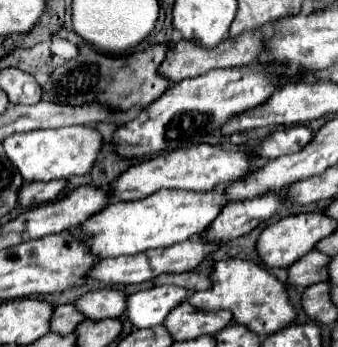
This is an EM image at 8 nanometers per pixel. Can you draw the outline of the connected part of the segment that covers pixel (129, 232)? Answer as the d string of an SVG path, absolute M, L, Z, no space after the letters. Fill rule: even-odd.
M222 187L204 193L162 189L146 199L110 203L100 213L92 215L80 225L78 237L84 237L84 243L90 245L92 253L100 255L102 259L118 257L118 255L134 255L158 247L170 247L174 243L204 233L206 227L220 215L226 203L228 197L226 197L226 189Z

